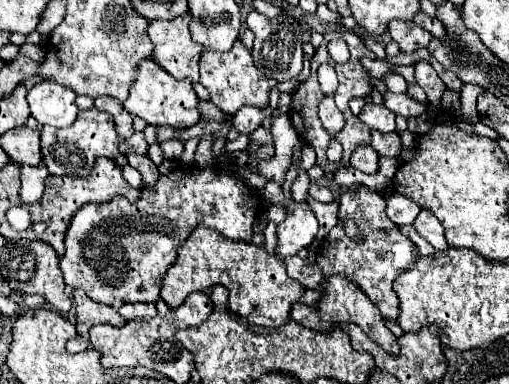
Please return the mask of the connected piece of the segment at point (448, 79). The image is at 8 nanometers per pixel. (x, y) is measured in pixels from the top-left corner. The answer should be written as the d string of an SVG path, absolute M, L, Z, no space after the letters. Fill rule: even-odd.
M437 60L436 65L432 66L436 70L436 72L440 72L440 75L438 75L438 77L440 77L440 79L442 79L442 81L444 81L444 83L446 83L446 85L448 85L448 87L452 89L452 91L460 91L460 87L462 87L464 83L462 83L462 81L460 81L460 79L458 79L456 75L452 75L450 71L445 70Z

